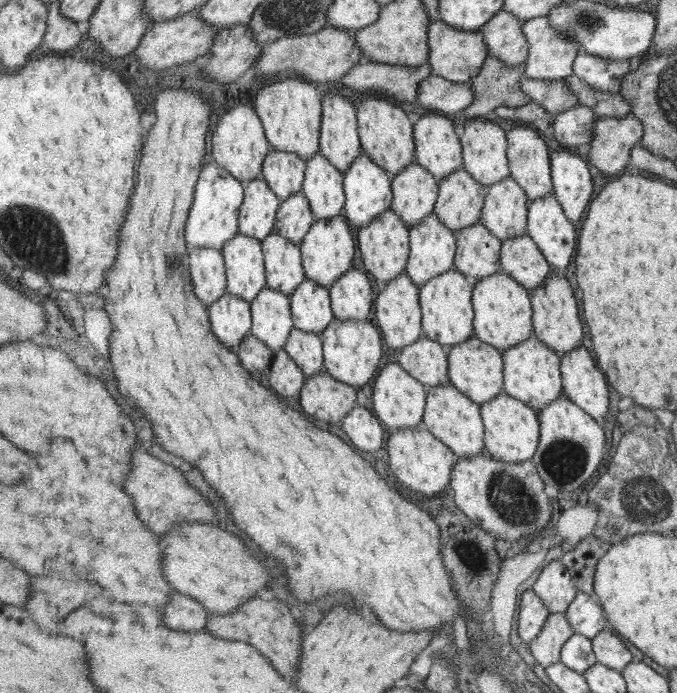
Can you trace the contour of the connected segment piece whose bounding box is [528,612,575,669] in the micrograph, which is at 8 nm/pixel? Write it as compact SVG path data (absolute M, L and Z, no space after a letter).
M551 613L541 634L528 644L528 652L532 653L540 666L546 669L561 662L563 647L574 633L565 613Z

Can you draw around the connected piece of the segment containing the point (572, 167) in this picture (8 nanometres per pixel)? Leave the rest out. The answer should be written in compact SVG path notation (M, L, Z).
M570 148L555 150L552 157L554 194L566 216L576 222L584 216L594 194L588 164Z

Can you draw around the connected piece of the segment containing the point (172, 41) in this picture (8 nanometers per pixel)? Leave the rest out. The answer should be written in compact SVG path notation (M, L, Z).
M192 10L185 15L174 17L167 21L153 23L147 34L139 43L136 52L140 64L150 70L166 70L184 62L190 62L197 56L204 56L213 47L215 36L219 33L219 28L212 23L205 21L198 10Z

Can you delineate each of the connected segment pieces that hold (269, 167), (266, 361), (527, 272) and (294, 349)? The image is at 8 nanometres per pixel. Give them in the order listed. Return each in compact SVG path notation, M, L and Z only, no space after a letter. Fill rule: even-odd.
M270 152L262 164L261 177L283 199L298 194L305 180L304 162L295 152Z
M254 335L245 336L236 350L241 358L241 364L257 376L263 372L264 368L270 368L276 357L274 350Z
M517 236L501 243L502 272L534 292L549 282L555 272L531 236Z
M294 329L290 331L283 349L307 375L312 376L320 372L320 368L325 365L325 362L322 362L322 343L317 333Z

